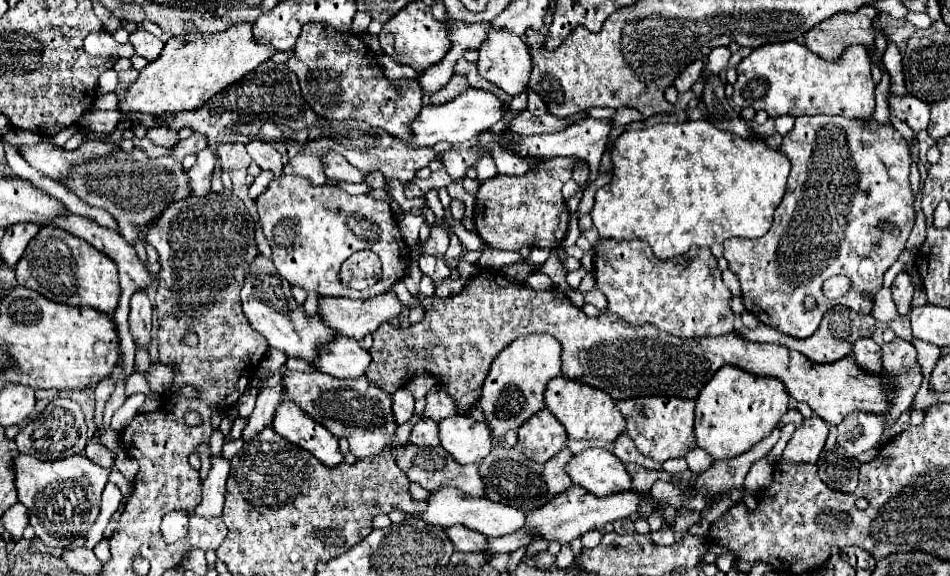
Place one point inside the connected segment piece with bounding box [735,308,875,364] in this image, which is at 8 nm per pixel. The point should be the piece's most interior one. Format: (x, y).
(840, 328)

